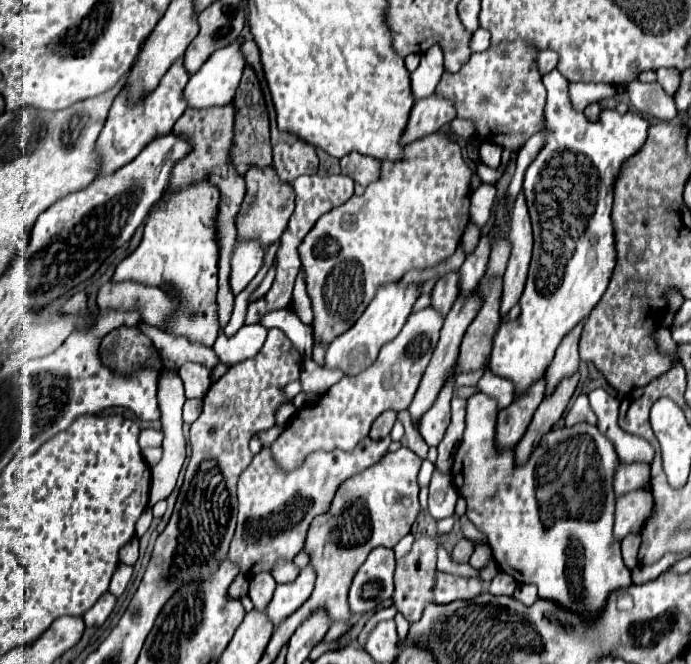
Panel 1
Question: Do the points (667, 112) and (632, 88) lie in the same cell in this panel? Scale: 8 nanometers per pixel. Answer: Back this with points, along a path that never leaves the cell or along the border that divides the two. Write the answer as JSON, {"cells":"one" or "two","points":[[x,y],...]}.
{"cells":"one","points":[[653,92]]}

